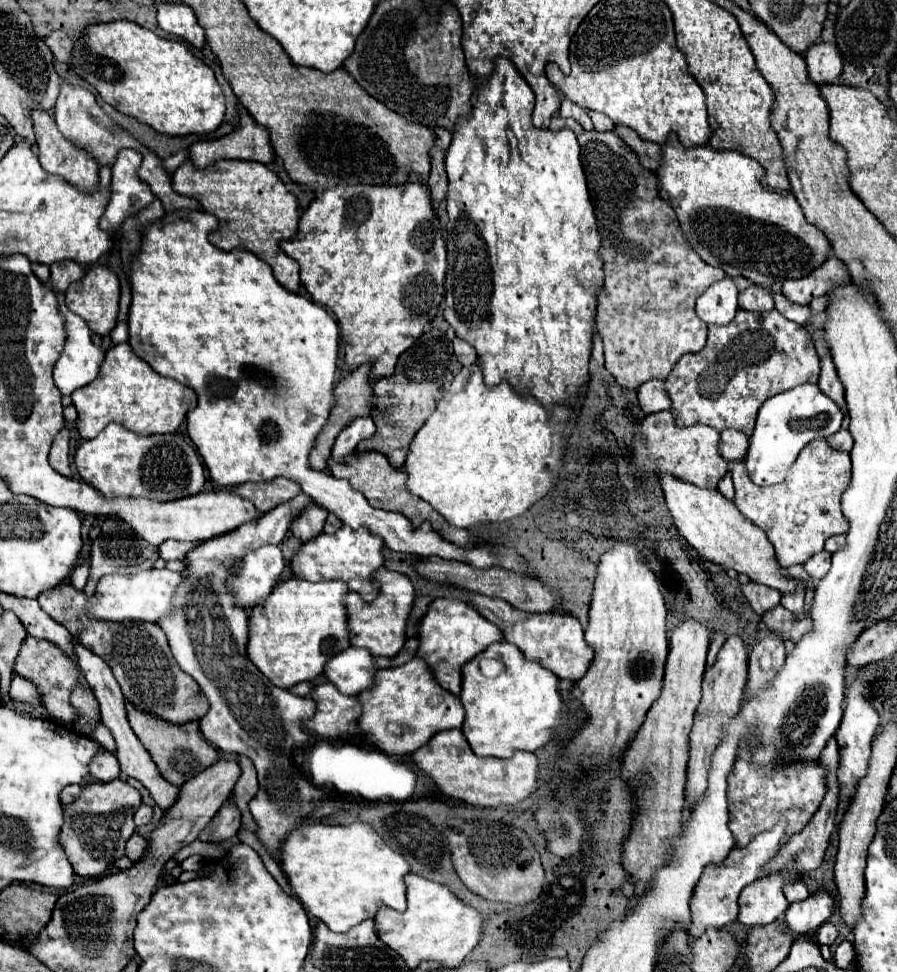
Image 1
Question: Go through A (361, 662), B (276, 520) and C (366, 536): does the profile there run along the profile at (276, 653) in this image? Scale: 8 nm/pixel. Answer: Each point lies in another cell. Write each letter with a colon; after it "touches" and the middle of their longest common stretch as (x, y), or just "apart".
A: touches (332, 656)
B: touches (254, 663)
C: touches (323, 579)

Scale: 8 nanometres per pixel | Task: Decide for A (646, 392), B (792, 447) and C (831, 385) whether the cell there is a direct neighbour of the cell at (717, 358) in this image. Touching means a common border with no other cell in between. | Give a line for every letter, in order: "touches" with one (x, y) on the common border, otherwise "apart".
A: touches (667, 395)
B: touches (774, 395)
C: touches (820, 369)

